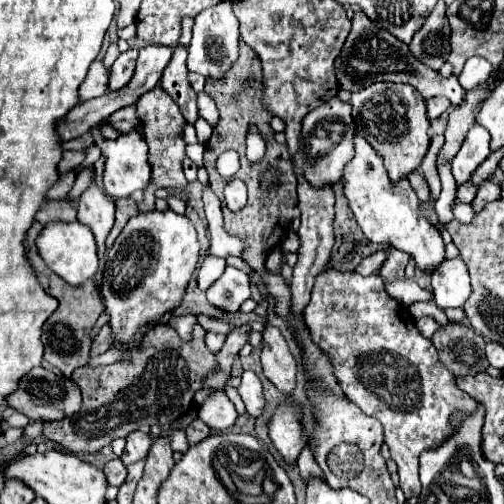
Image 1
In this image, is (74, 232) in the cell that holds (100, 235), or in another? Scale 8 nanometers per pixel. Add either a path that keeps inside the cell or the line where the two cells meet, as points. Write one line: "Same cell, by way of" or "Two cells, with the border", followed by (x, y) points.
Two cells, with the border (77, 220), (91, 229), (98, 247), (98, 258), (100, 261), (98, 262), (98, 269), (93, 279)

